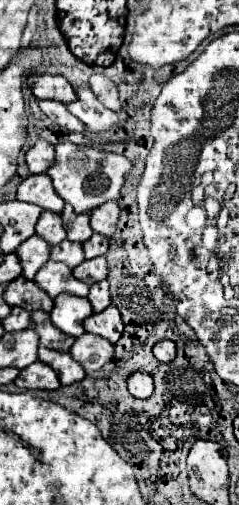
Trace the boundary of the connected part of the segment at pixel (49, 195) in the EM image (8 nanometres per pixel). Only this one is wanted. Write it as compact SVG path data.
M41 173L41 175L29 175L17 189L17 199L25 201L25 203L33 203L39 205L41 209L49 209L59 213L65 205L65 201L57 195L57 191L53 189L51 177Z

